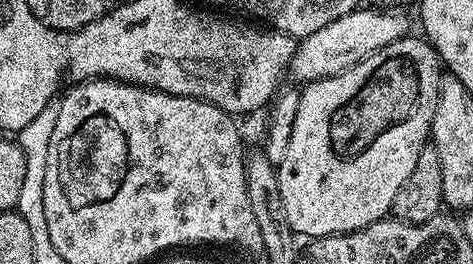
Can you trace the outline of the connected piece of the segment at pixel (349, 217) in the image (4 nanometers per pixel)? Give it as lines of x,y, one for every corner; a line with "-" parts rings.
404,35
341,74
302,85
293,134
289,134
285,158
277,166
285,218
289,218
289,226
300,237
339,238
390,213
393,198
397,198
401,182
409,178
417,154
428,147
433,114
437,110
441,61
426,39
418,39

